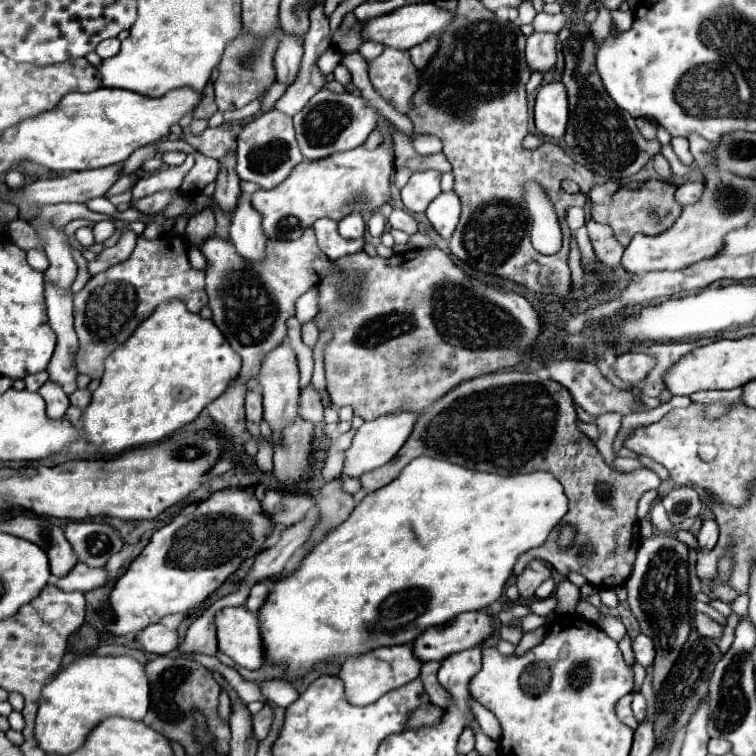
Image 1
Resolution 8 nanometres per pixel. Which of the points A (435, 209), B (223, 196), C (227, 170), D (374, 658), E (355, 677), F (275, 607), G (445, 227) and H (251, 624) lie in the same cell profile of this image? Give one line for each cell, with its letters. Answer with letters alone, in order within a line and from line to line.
A G
B C
D E
F
H

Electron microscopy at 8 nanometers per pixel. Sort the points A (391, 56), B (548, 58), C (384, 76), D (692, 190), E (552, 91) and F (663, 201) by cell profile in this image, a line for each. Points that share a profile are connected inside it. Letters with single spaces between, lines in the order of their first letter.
A C
B
D
E
F

